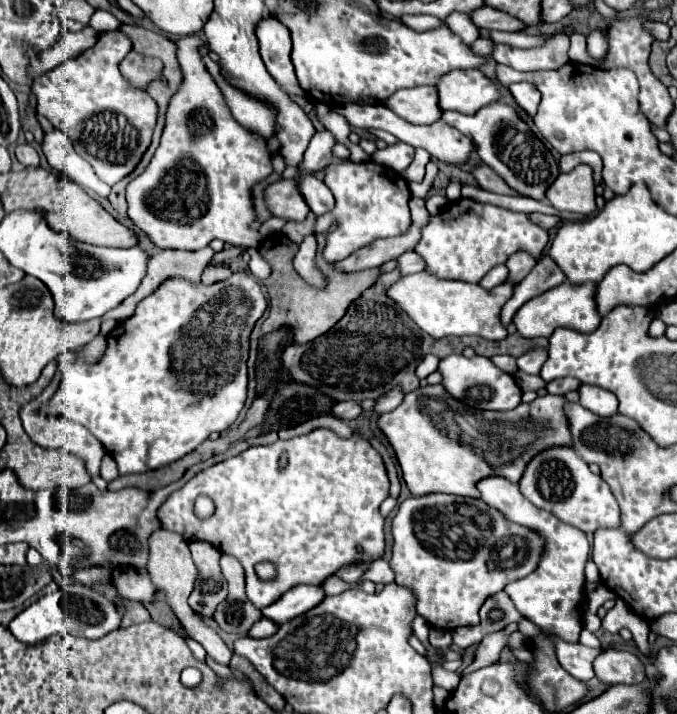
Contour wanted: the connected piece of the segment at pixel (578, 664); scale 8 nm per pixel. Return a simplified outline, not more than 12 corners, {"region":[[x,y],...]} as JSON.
{"region":[[550,636],[560,666],[576,680],[594,678],[600,650]]}

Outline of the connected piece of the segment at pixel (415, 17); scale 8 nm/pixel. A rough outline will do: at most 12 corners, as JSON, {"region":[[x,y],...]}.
{"region":[[404,14],[400,22],[418,32],[432,30],[442,24],[436,16]]}

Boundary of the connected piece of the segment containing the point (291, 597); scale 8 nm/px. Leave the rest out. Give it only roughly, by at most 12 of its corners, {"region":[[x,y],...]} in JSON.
{"region":[[294,586],[262,616],[282,626],[324,598],[322,586]]}

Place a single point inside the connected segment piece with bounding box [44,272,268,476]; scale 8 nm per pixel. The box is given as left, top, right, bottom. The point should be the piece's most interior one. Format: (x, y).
(176, 371)

